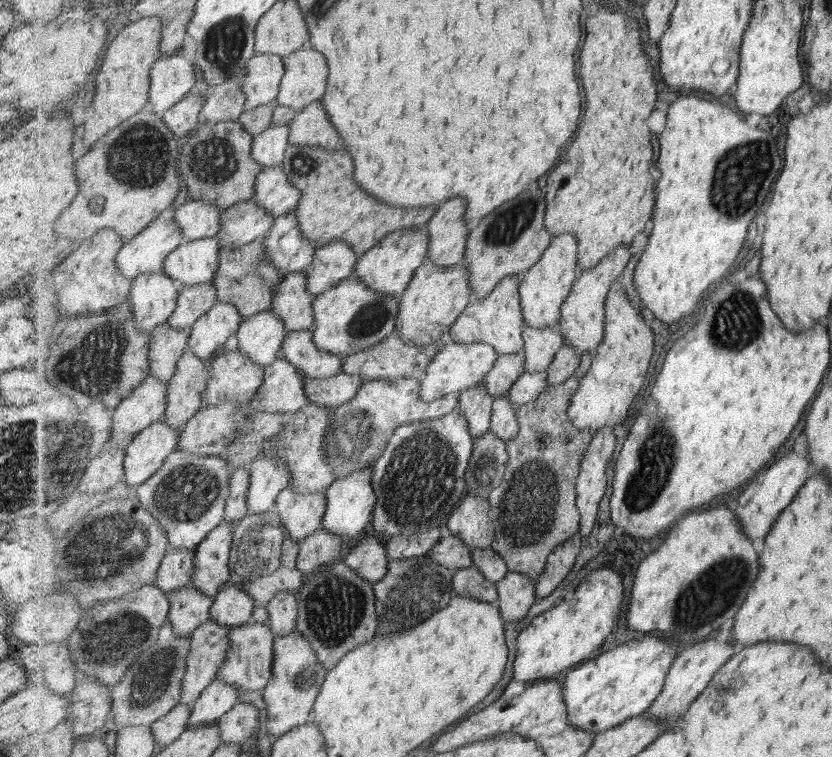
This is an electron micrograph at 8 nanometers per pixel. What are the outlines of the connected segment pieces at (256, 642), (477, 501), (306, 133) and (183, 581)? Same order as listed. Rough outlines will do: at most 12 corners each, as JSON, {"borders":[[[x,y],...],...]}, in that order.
{"borders":[[[267,623],[231,627],[217,679],[263,691],[276,637]],[[467,495],[447,526],[473,550],[491,547],[491,502]],[[323,100],[297,112],[282,168],[301,230],[360,258],[434,212],[387,206],[355,182]],[[171,548],[154,584],[166,593],[191,584],[196,551]]]}

